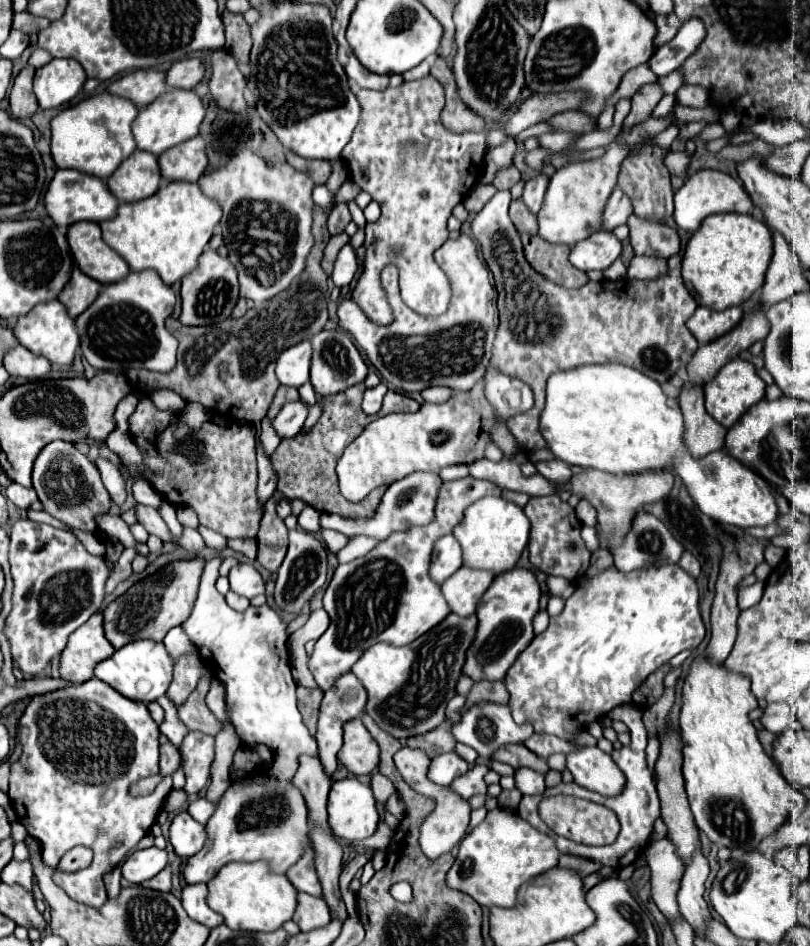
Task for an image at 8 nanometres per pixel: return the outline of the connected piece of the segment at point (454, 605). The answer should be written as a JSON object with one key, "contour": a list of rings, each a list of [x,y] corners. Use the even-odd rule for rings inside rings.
{"contour":[[[463,565],[441,585],[443,597],[449,603],[453,613],[461,617],[469,617],[475,613],[479,599],[489,589],[493,579],[495,579],[495,573],[491,571],[473,569],[473,567]]]}

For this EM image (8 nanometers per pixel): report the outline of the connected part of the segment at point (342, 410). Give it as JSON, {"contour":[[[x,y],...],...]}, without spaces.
{"contour":[[[357,383],[337,395],[329,395],[323,401],[323,415],[315,423],[311,431],[301,431],[291,439],[283,439],[275,453],[271,455],[271,461],[279,473],[279,485],[277,489],[289,497],[305,501],[307,505],[315,507],[321,513],[337,513],[343,517],[371,517],[379,505],[379,501],[363,501],[363,503],[349,503],[339,493],[337,487],[337,473],[335,465],[339,457],[343,455],[345,447],[361,435],[361,431],[371,421],[369,415],[361,411],[361,399],[363,399],[363,383]]]}

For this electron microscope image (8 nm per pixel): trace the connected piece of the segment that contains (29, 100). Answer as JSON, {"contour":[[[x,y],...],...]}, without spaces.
{"contour":[[[25,67],[13,81],[13,89],[9,95],[11,101],[9,113],[13,119],[23,121],[33,117],[37,111],[37,97],[33,93],[33,73],[35,73],[33,67]]]}

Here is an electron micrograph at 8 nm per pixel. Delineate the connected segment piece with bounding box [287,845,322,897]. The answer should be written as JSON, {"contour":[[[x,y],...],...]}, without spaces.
{"contour":[[[307,845],[307,853],[303,855],[303,861],[295,863],[289,871],[287,877],[291,879],[293,887],[297,891],[309,893],[309,895],[320,897],[322,894],[320,882],[315,873],[315,865],[313,865],[313,857],[311,857],[311,847]]]}

